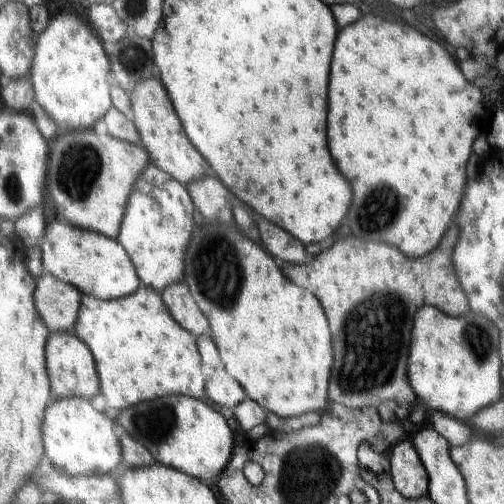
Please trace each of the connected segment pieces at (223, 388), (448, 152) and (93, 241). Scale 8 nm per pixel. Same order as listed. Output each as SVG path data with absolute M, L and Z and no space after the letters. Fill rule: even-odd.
M211 337L196 338L206 394L216 408L233 409L246 400L242 386L226 372L219 350Z
M372 14L362 16L354 24L343 29L338 29L338 38L334 44L334 56L332 56L332 70L330 70L330 86L328 86L328 148L332 158L338 162L338 170L344 174L348 184L352 186L352 206L348 210L348 224L354 236L368 242L386 242L396 246L403 255L411 258L420 258L428 255L442 240L450 223L456 218L459 210L464 186L466 184L466 162L472 152L472 142L478 138L480 132L488 131L490 122L491 107L483 101L483 95L473 83L468 82L452 56L446 52L438 42L422 36L418 30L400 24L376 18Z
M54 216L52 222L46 225L45 239L41 244L41 253L44 260L44 270L54 275L54 278L61 279L62 282L70 283L74 288L81 291L82 295L95 296L99 299L114 300L128 297L137 292L142 285L138 278L136 267L132 258L121 243L108 238L106 235L75 227L72 224L58 219Z

